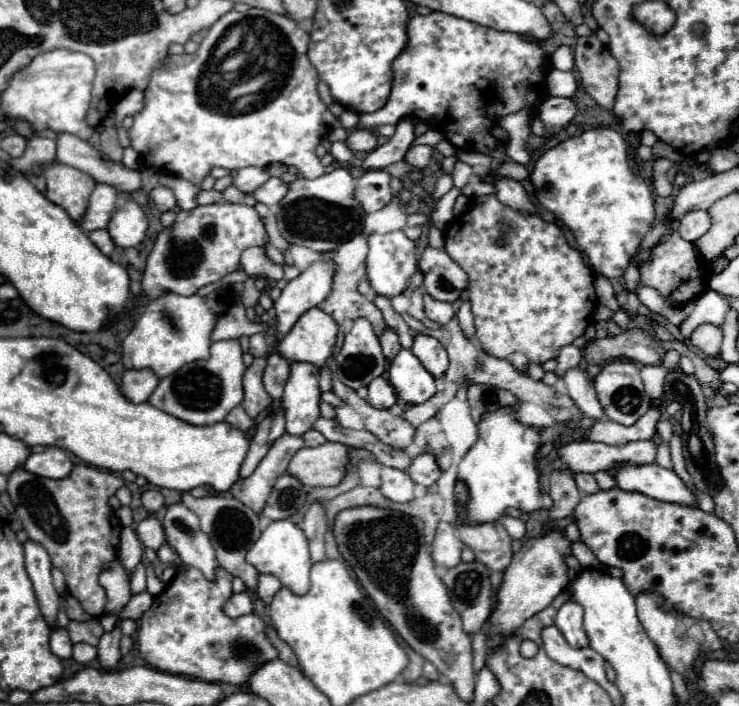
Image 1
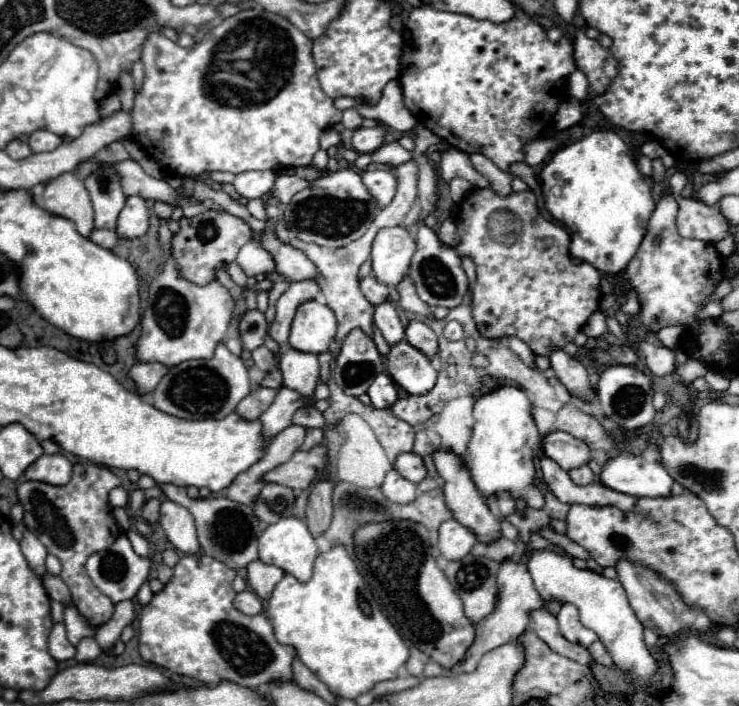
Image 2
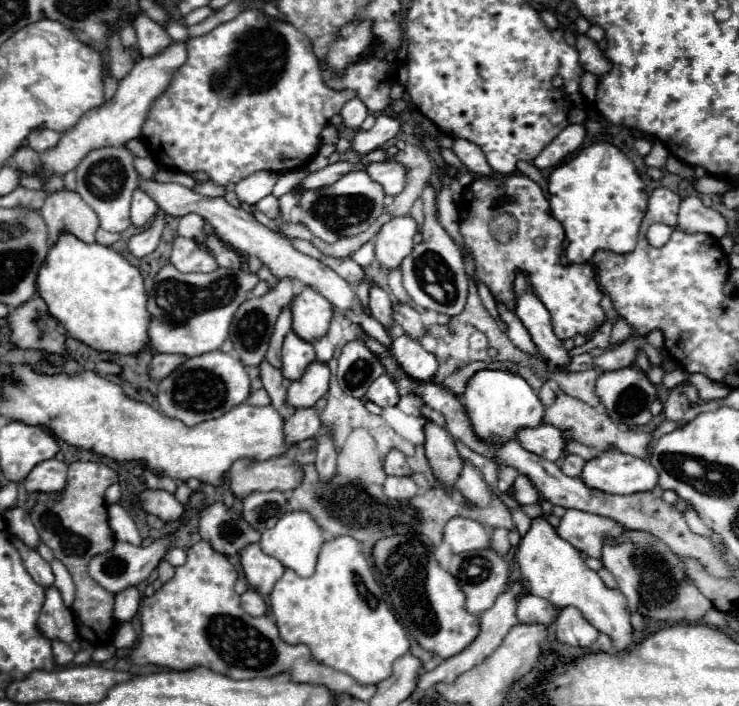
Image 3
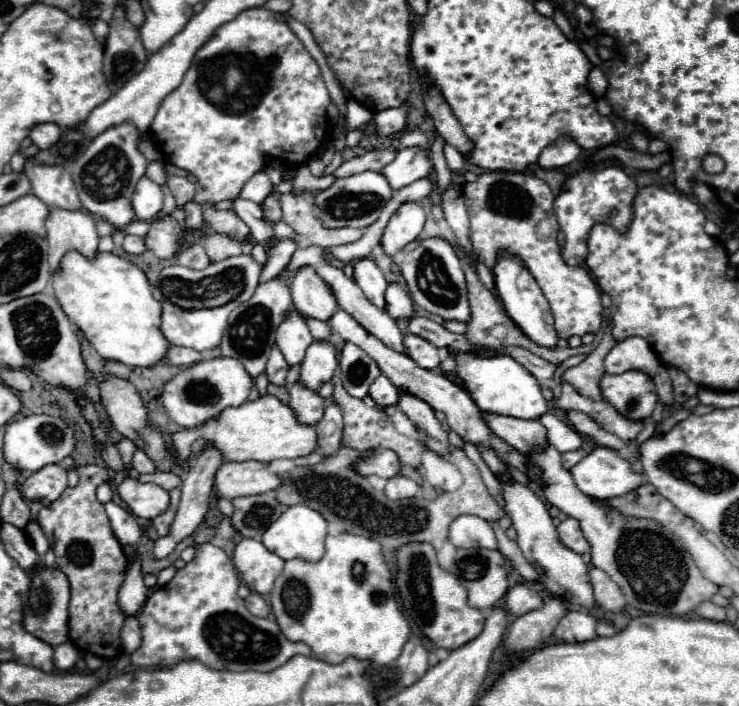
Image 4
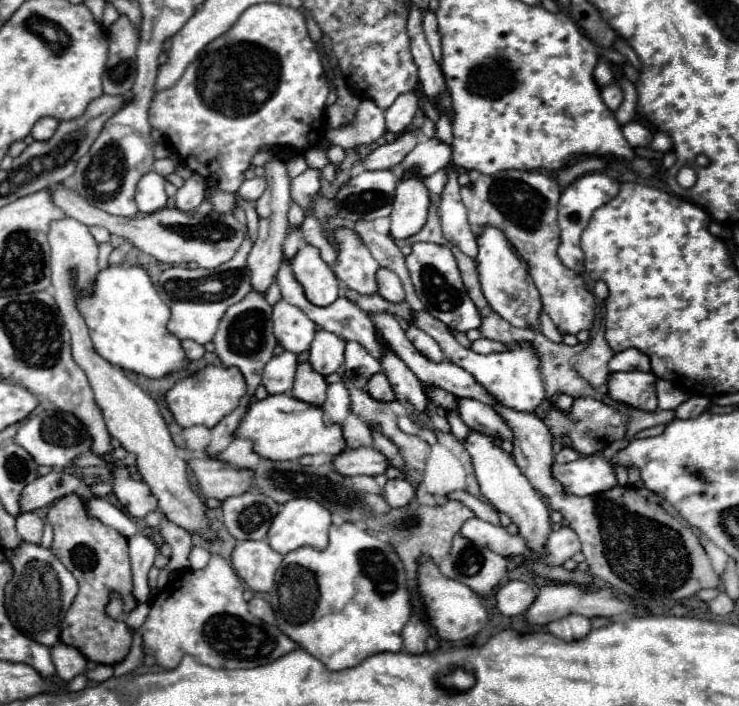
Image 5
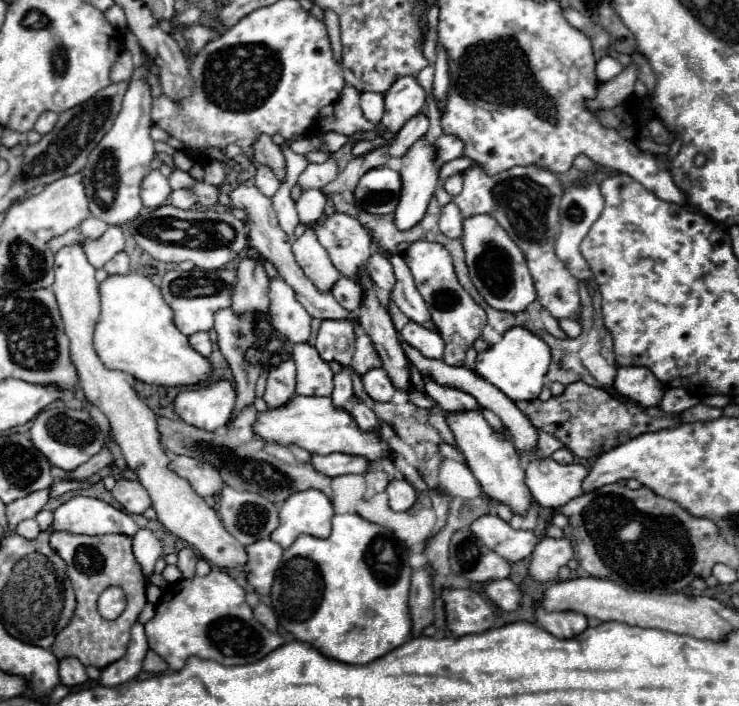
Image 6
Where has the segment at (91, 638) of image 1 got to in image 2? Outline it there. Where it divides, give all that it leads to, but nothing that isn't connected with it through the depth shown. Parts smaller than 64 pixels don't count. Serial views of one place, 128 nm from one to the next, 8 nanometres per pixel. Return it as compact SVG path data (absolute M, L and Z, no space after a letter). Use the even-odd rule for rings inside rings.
M66 604L66 606L64 606L64 626L66 626L66 630L68 630L68 640L70 640L74 646L76 646L82 638L96 634L96 628L90 626L90 624L80 616L80 612L78 612L72 604Z

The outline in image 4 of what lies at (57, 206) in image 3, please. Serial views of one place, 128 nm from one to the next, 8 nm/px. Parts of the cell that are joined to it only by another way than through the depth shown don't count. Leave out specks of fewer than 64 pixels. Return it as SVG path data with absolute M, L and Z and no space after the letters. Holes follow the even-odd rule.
M50 208L50 216L46 218L46 230L48 230L48 262L52 272L60 268L60 260L64 252L76 250L84 258L94 260L98 254L98 232L96 222L78 210L62 210L62 208Z

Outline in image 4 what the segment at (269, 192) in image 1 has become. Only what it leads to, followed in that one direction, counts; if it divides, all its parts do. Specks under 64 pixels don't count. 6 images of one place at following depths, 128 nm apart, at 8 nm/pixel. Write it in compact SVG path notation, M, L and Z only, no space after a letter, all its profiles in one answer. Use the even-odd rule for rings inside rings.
M376 148L376 150L366 152L364 156L358 156L358 158L352 158L348 162L342 162L342 166L334 170L334 176L336 178L344 178L344 176L366 172L366 170L380 172L394 158L396 158L396 150L394 148Z

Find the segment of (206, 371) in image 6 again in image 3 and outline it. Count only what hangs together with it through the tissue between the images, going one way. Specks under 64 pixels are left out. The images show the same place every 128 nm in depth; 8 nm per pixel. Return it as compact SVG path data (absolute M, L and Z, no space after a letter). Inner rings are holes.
M62 234L56 246L50 248L46 262L38 272L38 292L46 300L50 314L68 330L68 334L76 336L86 346L98 352L116 352L126 356L138 356L144 348L148 348L148 324L152 316L148 316L146 308L148 294L144 290L142 274L112 248L84 244L76 236Z

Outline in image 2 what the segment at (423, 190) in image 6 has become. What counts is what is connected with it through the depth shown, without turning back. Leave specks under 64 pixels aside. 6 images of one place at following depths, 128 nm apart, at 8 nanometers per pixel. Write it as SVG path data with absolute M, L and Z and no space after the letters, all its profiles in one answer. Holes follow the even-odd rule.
M382 228L374 238L370 254L374 276L386 286L396 286L404 278L414 252L416 242L410 236L408 228Z

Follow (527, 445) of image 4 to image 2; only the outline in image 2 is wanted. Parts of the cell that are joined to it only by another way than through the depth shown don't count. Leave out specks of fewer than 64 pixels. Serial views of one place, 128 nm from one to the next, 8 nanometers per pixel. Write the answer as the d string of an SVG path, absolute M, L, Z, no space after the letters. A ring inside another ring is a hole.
M560 430L542 436L542 450L564 470L578 468L590 460L588 446L582 440L576 440L574 436Z

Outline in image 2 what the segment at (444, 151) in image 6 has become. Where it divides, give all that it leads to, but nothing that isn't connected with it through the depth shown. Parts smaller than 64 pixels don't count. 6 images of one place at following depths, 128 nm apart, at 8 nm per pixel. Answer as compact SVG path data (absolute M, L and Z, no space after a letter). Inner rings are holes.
M372 168L372 170L362 174L362 180L364 180L366 188L370 190L370 194L376 198L376 202L380 206L386 206L386 204L392 202L398 182L396 182L396 176L390 170Z

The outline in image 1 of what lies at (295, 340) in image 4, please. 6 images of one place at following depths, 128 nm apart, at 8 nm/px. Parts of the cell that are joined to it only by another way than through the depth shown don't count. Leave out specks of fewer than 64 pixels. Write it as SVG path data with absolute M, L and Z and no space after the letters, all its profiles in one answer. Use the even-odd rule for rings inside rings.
M290 362L290 378L280 406L286 412L286 432L302 436L320 416L320 368L310 362Z

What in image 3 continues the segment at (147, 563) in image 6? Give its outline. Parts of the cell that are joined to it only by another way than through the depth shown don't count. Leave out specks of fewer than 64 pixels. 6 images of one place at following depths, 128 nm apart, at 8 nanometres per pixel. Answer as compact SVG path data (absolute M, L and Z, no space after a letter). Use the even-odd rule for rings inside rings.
M136 586L126 588L124 592L116 594L116 604L114 604L114 618L118 622L126 622L132 620L138 612L140 606L140 592Z

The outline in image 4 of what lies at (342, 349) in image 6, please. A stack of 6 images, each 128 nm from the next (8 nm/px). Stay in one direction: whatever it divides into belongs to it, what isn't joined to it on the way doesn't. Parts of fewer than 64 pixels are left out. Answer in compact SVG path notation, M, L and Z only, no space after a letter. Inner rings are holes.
M316 340L310 344L306 358L302 360L300 382L308 388L318 390L324 382L328 382L338 366L338 352L330 340Z

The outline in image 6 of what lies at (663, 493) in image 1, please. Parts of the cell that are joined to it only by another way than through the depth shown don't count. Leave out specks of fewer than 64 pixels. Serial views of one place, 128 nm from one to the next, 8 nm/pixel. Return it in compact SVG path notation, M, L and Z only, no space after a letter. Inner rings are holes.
M534 458L526 468L526 484L532 502L546 508L560 508L582 494L582 480L588 468L582 464L558 464L552 458Z

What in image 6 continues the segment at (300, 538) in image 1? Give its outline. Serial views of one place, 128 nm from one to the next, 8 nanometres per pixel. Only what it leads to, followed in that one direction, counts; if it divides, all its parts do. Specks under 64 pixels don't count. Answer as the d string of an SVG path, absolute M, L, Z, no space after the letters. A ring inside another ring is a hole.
M316 488L296 492L284 502L280 524L276 532L272 532L272 540L288 548L300 534L326 538L332 528L332 516L334 508L324 492Z

